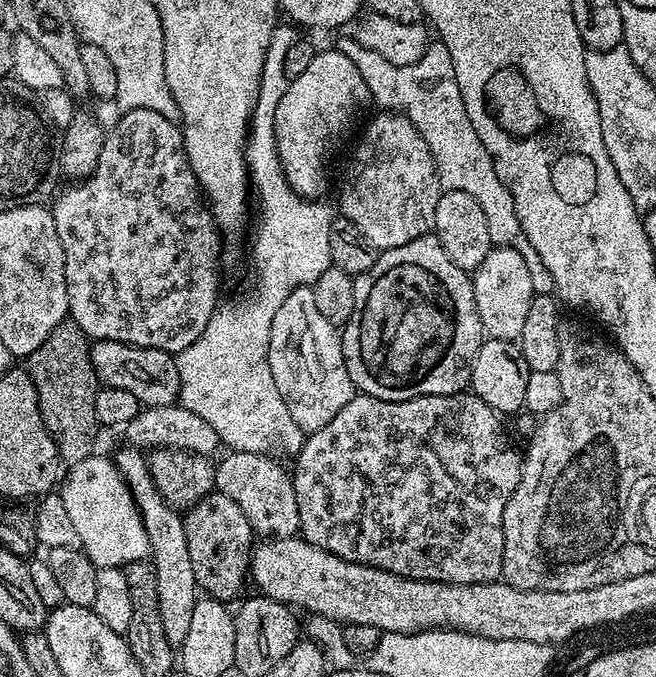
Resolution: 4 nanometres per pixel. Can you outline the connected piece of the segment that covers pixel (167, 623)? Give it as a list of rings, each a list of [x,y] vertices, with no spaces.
[[[123,447],[117,450],[116,456],[114,455],[114,463],[134,498],[137,510],[140,511],[142,526],[146,528],[150,563],[156,572],[159,623],[165,630],[166,642],[172,646],[179,646],[186,638],[186,633],[190,631],[190,617],[194,614],[194,606],[198,599],[194,566],[190,563],[190,550],[186,546],[184,517],[164,501],[162,494],[158,494],[154,478],[148,469],[147,455],[141,449]]]

